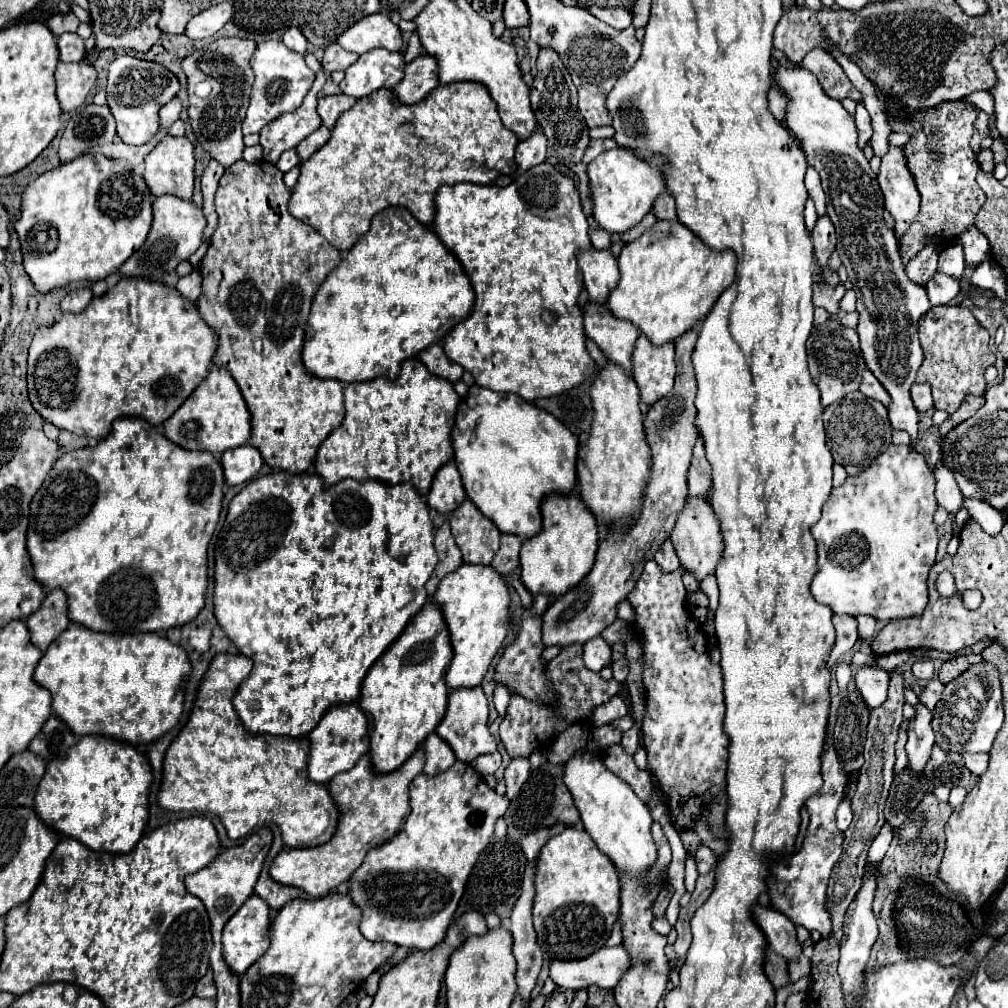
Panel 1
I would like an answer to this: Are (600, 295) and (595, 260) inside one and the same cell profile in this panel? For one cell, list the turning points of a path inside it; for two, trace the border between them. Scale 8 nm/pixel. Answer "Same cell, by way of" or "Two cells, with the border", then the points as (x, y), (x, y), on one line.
Same cell, by way of (602, 275)

